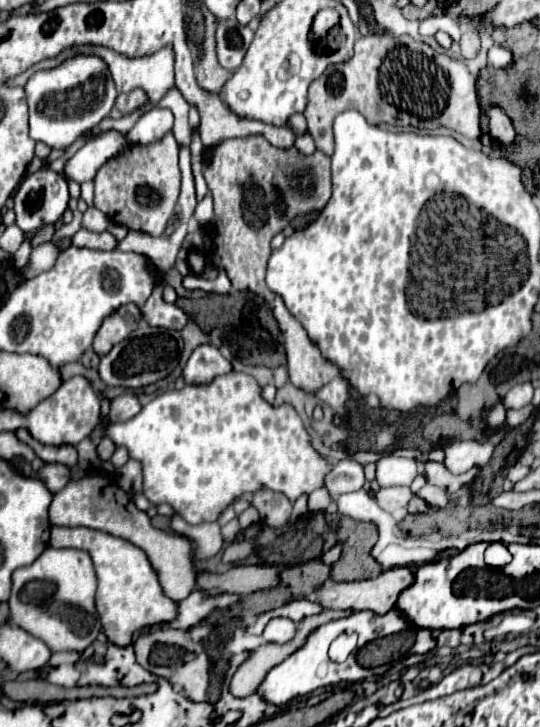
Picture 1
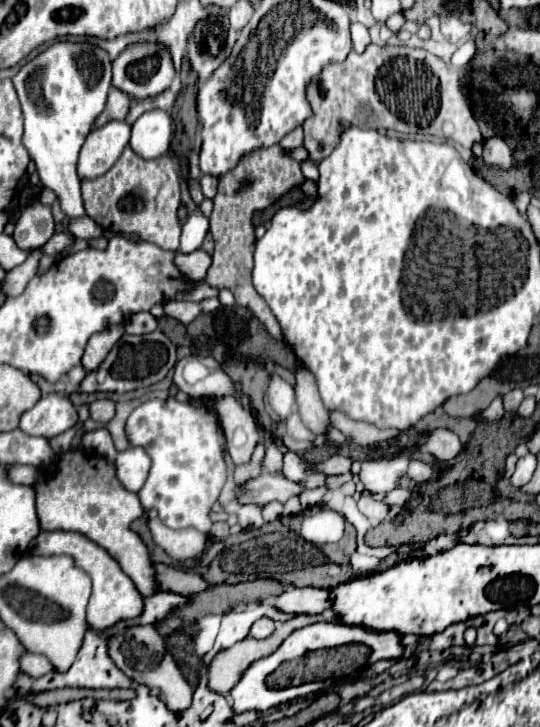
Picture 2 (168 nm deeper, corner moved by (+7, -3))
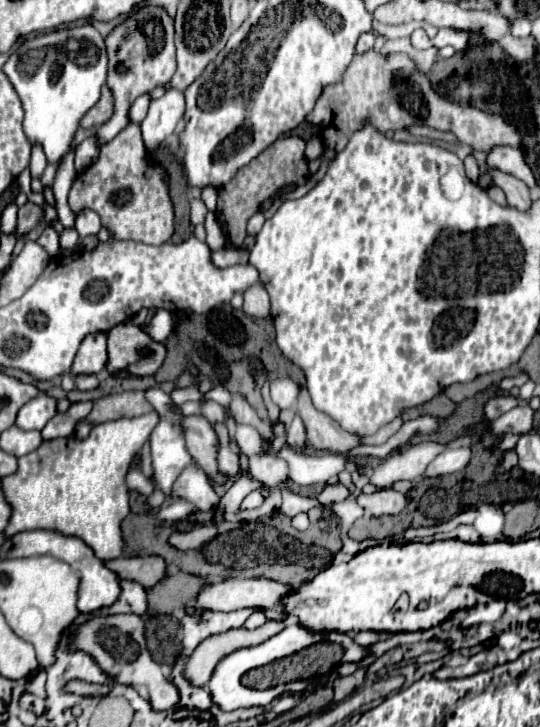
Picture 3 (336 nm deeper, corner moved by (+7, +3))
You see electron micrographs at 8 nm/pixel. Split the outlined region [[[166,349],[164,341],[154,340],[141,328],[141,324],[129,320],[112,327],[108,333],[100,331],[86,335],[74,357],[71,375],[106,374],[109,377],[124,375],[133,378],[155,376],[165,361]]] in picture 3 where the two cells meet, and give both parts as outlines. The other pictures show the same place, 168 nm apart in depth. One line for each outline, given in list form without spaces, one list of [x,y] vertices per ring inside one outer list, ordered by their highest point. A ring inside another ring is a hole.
[[[132,320],[117,324],[107,333],[108,361],[104,374],[109,377],[124,375],[133,378],[155,376],[165,361],[166,349],[164,341],[154,340],[148,332],[141,328],[141,324],[135,324]]]
[[[102,331],[90,333],[82,339],[74,357],[71,375],[74,377],[80,374],[102,375],[107,361],[107,333]]]

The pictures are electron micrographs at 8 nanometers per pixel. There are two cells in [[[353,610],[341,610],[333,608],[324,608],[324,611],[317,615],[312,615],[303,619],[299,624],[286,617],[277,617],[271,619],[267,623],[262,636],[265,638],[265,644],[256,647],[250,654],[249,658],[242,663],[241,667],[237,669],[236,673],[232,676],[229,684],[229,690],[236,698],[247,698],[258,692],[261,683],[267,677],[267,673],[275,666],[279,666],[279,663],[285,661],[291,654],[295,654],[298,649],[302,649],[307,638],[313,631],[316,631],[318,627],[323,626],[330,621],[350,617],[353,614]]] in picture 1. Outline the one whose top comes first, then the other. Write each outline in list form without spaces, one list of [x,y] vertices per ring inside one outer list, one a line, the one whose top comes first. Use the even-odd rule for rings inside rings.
[[[324,608],[323,612],[303,619],[303,621],[298,624],[295,637],[291,639],[290,642],[282,643],[281,645],[266,642],[265,644],[256,647],[256,649],[249,654],[249,658],[246,659],[245,662],[242,663],[241,667],[237,669],[236,673],[232,675],[233,677],[228,686],[230,693],[240,699],[247,698],[248,696],[255,694],[255,692],[258,692],[263,680],[267,677],[267,673],[269,673],[273,667],[279,666],[279,663],[285,661],[289,655],[295,654],[298,649],[302,649],[307,642],[307,638],[311,635],[311,633],[313,633],[313,631],[316,631],[318,627],[321,627],[323,624],[329,623],[330,621],[350,617],[353,612],[353,610]]]
[[[286,617],[273,618],[262,631],[262,636],[265,638],[265,643],[281,645],[282,643],[290,642],[295,637],[297,627],[298,623]]]

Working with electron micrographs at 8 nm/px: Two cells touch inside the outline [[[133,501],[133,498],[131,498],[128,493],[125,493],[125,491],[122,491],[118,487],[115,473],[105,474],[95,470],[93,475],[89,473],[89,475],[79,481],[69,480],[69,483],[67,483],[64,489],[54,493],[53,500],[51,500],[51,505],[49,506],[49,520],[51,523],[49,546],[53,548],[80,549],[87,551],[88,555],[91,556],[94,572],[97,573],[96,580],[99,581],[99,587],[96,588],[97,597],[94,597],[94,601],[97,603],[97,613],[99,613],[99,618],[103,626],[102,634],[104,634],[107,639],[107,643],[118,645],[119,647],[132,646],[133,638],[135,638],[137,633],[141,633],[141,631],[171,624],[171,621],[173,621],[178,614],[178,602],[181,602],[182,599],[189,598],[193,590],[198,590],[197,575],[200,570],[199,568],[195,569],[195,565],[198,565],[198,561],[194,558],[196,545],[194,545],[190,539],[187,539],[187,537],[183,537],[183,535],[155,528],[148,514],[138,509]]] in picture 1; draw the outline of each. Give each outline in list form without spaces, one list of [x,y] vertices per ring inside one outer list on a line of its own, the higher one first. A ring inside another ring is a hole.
[[[95,470],[93,475],[89,473],[79,481],[69,480],[64,489],[54,493],[49,506],[49,520],[51,526],[88,527],[126,539],[145,551],[167,597],[175,602],[189,598],[193,590],[198,590],[197,575],[200,569],[195,569],[198,565],[194,558],[196,545],[183,535],[155,528],[148,514],[138,509],[133,501],[128,493],[118,487],[115,473],[105,474]]]
[[[51,526],[49,546],[80,549],[91,556],[96,580],[99,581],[94,601],[107,643],[119,647],[132,646],[137,633],[169,625],[177,617],[178,602],[163,593],[159,576],[145,551],[126,539],[88,527]]]

